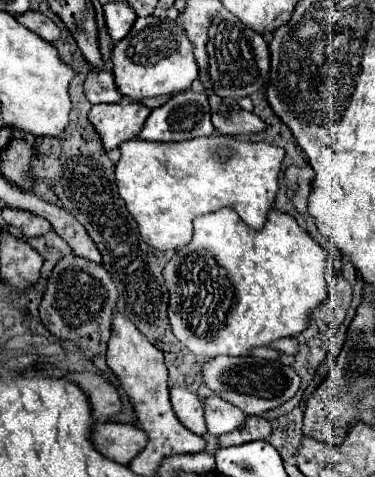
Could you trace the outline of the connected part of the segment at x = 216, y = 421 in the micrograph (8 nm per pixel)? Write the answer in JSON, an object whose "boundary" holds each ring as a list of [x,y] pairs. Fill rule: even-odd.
{"boundary":[[[220,396],[206,398],[204,416],[206,416],[206,428],[214,436],[228,434],[236,428],[242,428],[248,418],[240,408],[224,402]]]}

